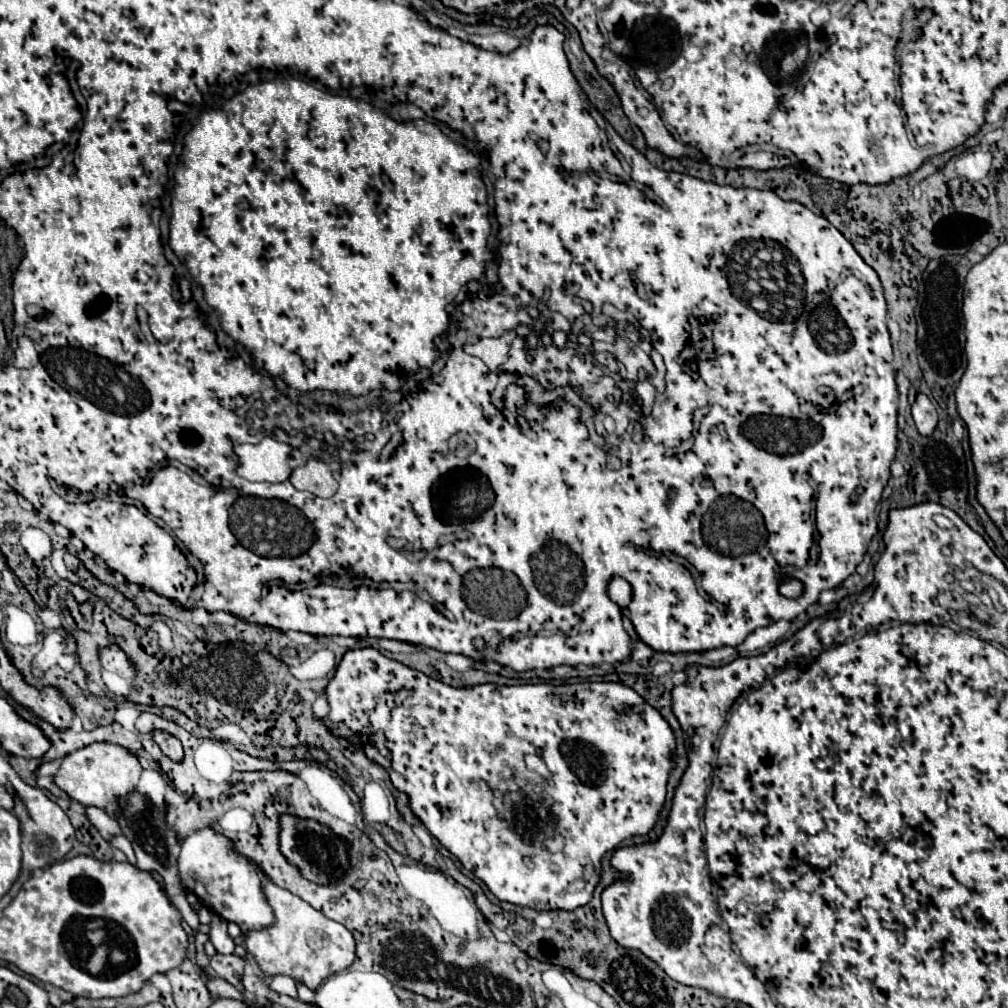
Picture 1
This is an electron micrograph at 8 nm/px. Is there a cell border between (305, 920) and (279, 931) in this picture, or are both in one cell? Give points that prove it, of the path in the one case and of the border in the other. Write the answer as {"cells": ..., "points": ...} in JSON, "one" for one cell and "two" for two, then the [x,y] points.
{"cells":"one","points":[[292,921]]}

